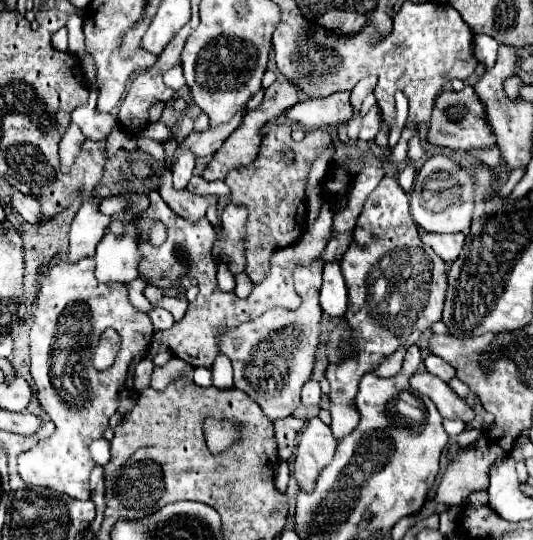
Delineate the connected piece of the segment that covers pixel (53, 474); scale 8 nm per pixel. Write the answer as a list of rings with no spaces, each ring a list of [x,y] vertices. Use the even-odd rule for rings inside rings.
[[[93,258],[77,264],[59,262],[47,270],[41,282],[29,332],[31,376],[39,404],[55,424],[55,434],[19,456],[19,476],[25,484],[65,492],[79,500],[89,498],[89,474],[95,466],[89,456],[89,444],[103,436],[119,398],[133,396],[135,366],[145,358],[153,340],[151,320],[131,306],[125,284],[101,284],[93,270]],[[107,328],[119,332],[121,350],[107,372],[97,372],[89,356]]]

